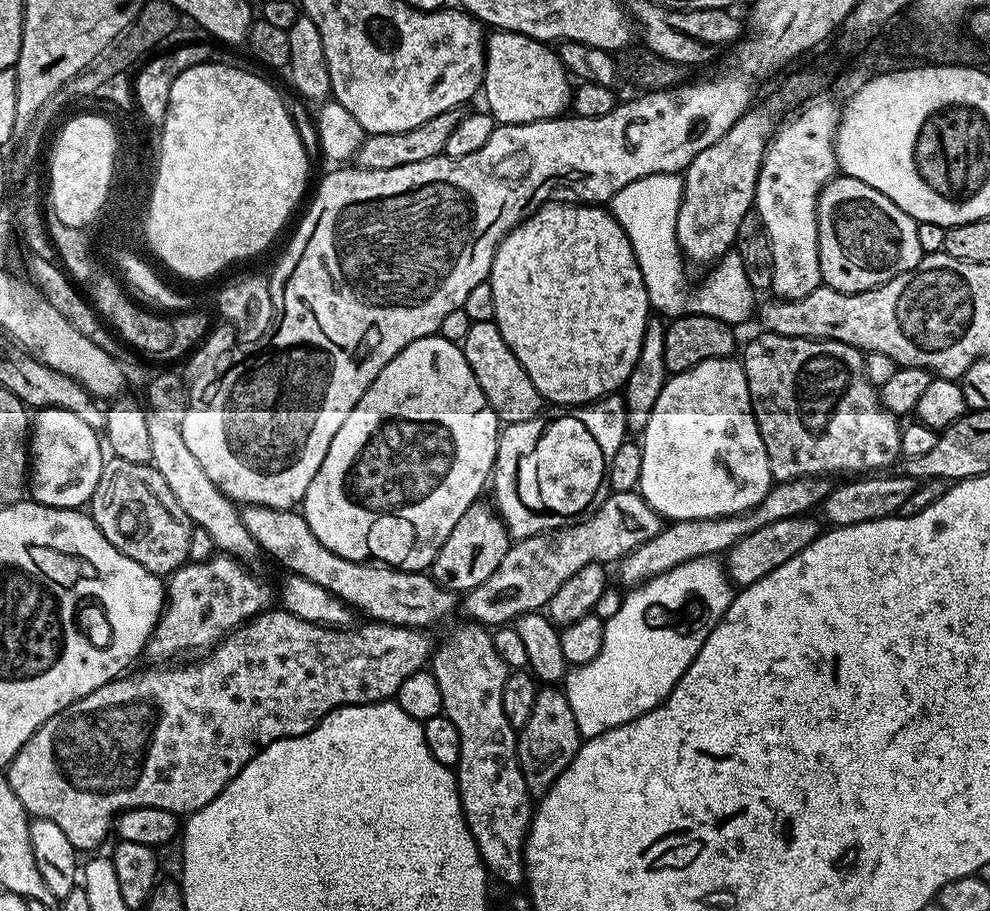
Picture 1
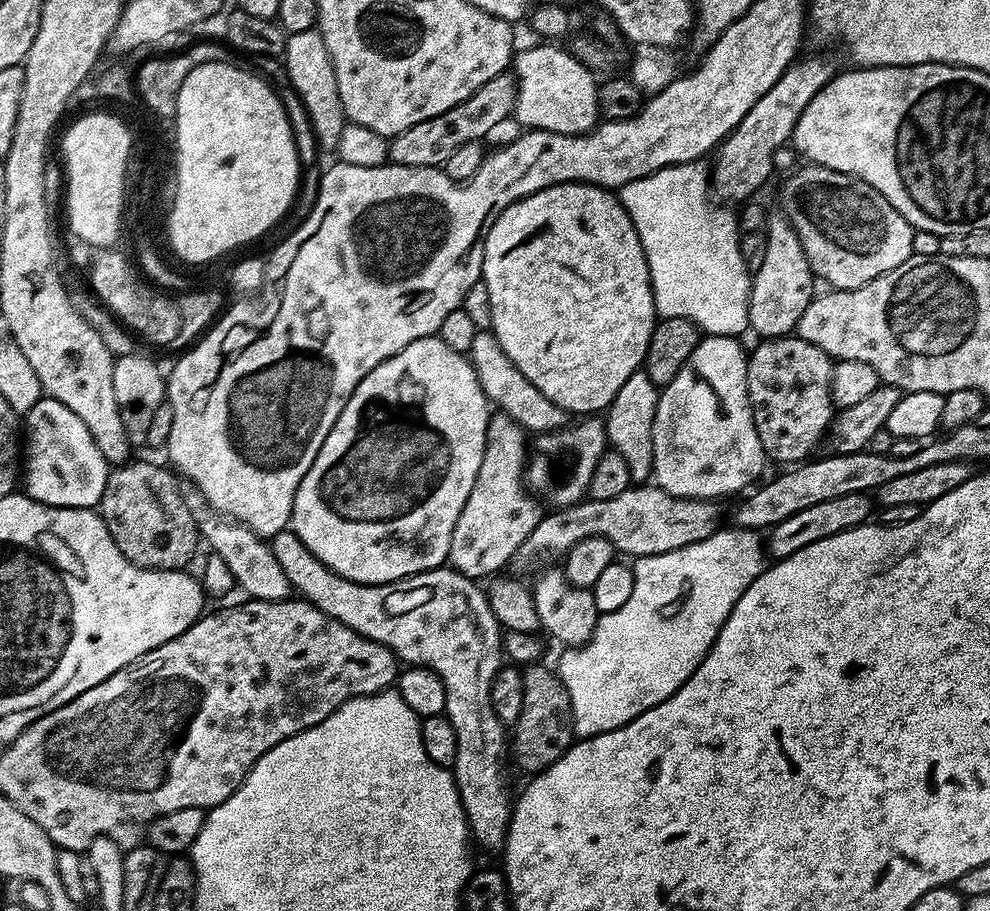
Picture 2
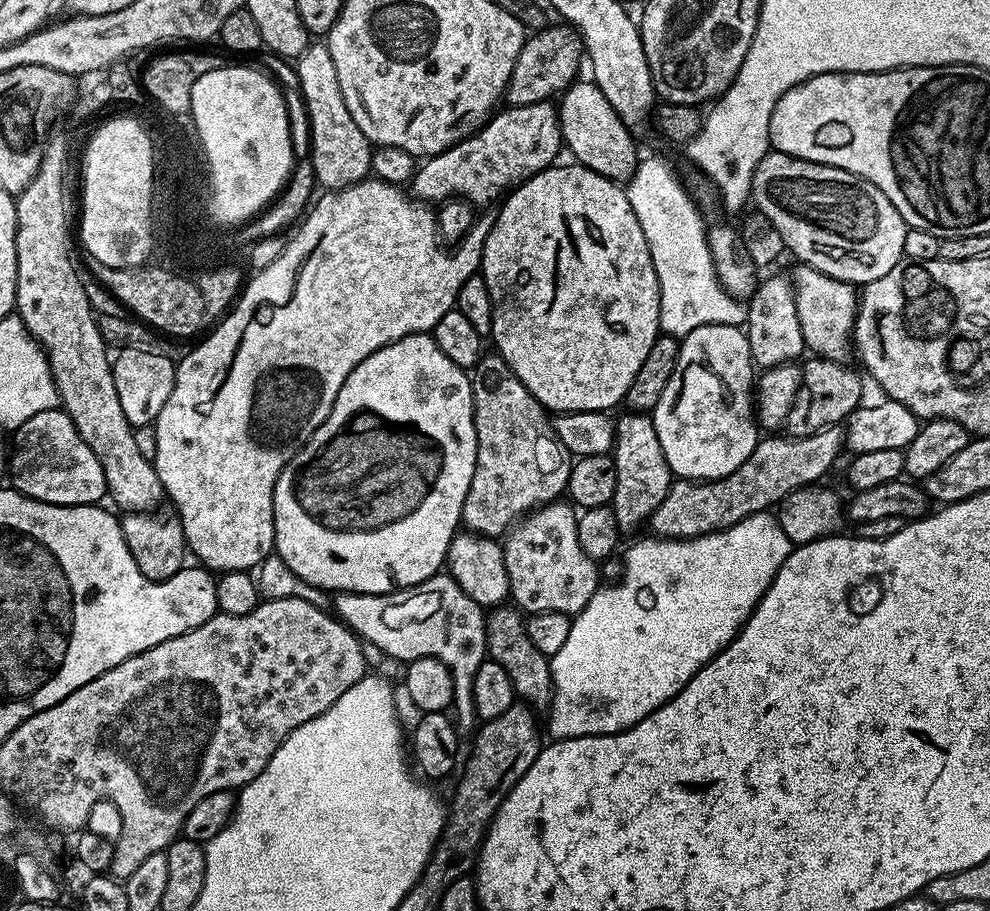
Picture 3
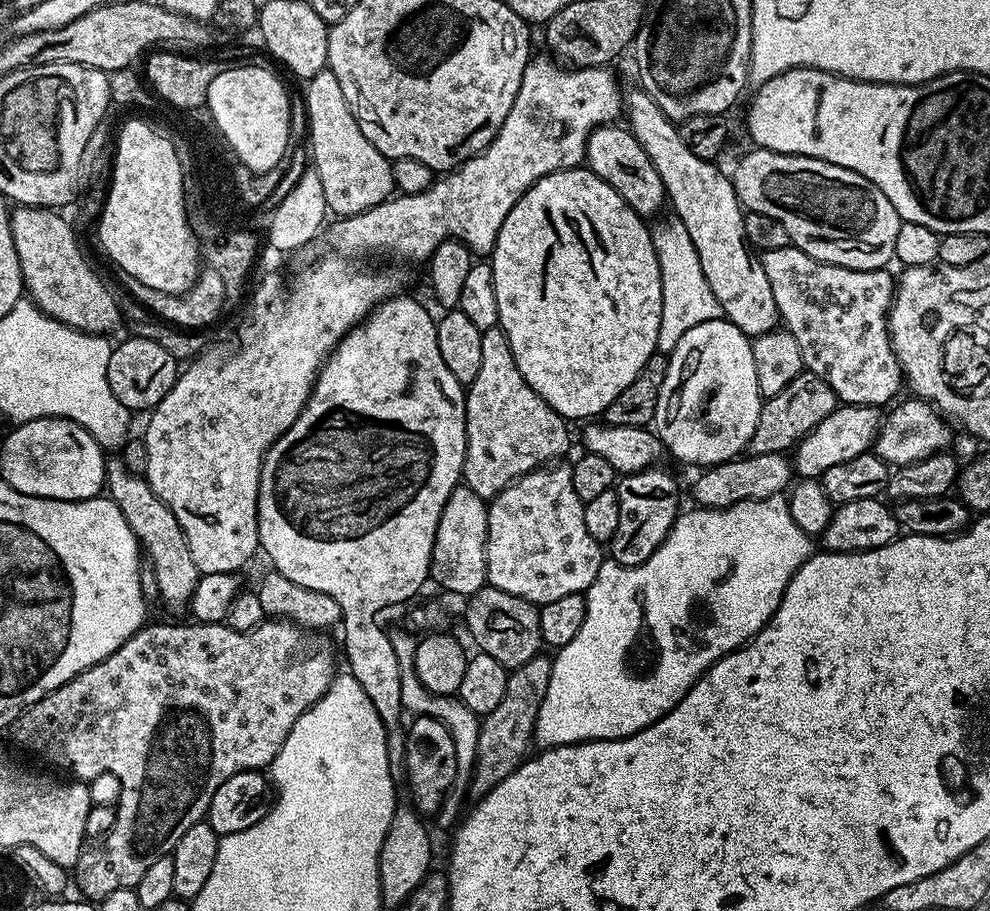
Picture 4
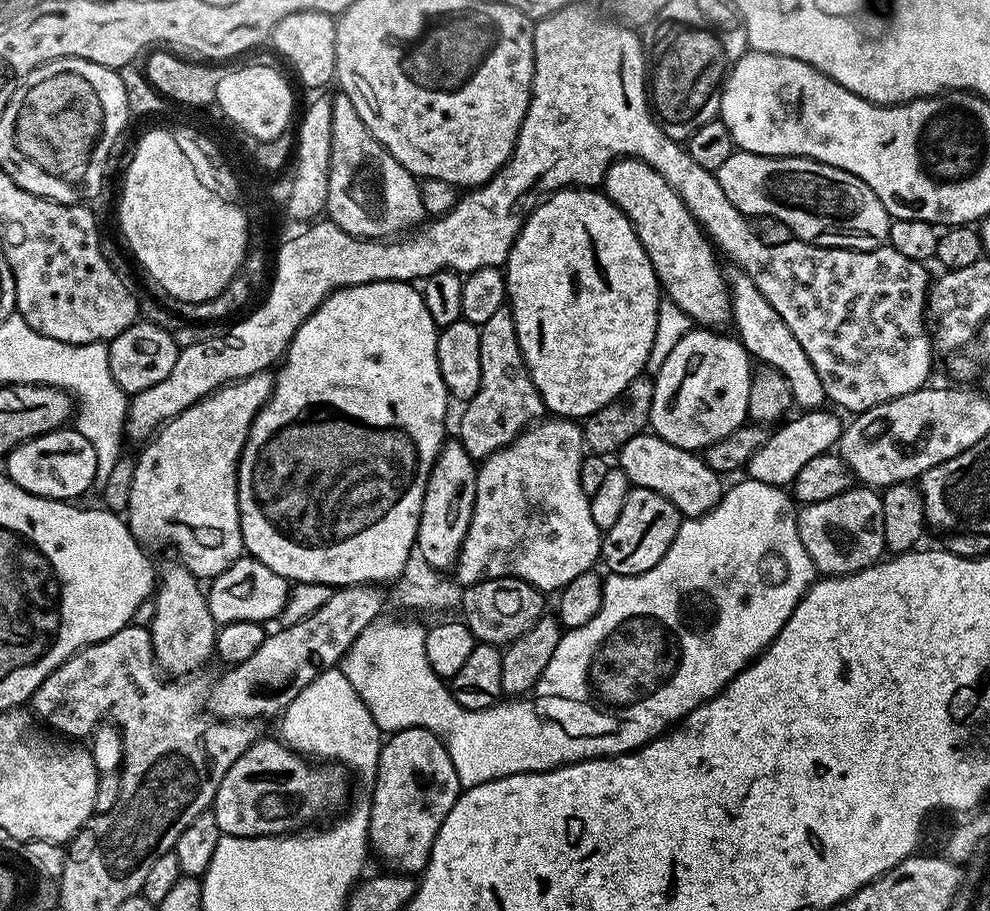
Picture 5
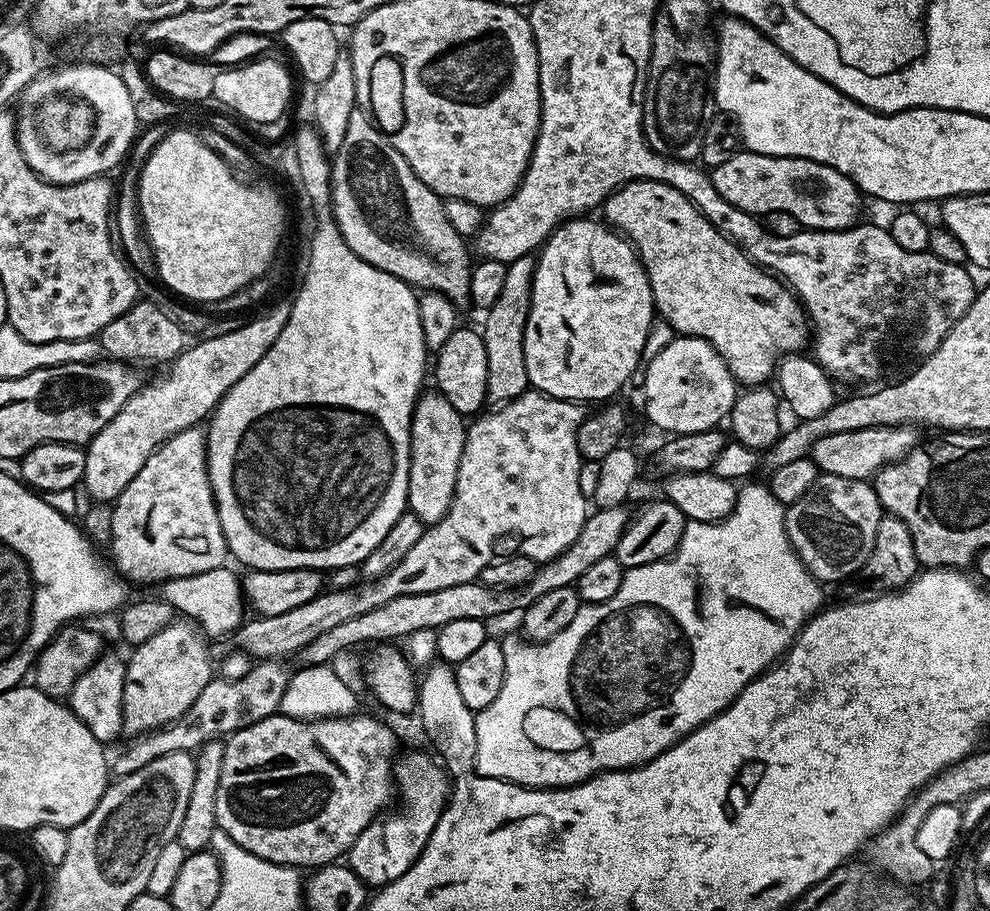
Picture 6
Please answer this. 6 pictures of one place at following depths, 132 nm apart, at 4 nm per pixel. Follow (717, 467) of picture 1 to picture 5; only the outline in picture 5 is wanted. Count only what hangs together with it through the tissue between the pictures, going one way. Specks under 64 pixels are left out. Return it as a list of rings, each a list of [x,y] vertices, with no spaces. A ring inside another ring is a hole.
[[[693,330],[687,332],[682,342],[678,342],[678,346],[670,350],[670,358],[662,362],[662,370],[654,378],[651,431],[666,442],[684,448],[688,452],[708,448],[714,442],[726,438],[726,434],[738,430],[738,426],[742,426],[748,420],[750,378],[754,371],[753,361],[739,339],[731,335],[730,337],[719,336],[716,332],[719,331]]]

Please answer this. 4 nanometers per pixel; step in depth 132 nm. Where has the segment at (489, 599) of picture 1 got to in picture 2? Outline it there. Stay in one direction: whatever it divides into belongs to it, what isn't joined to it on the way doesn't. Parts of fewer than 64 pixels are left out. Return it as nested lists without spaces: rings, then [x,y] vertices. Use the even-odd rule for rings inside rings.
[[[652,482],[627,488],[618,498],[585,498],[569,508],[556,508],[549,516],[548,513],[541,515],[530,538],[526,538],[526,542],[522,542],[522,546],[516,551],[514,564],[515,567],[528,568],[551,556],[563,557],[576,542],[582,542],[582,538],[591,536],[604,537],[617,553],[625,552],[629,558],[666,554],[670,550],[702,542],[702,538],[710,538],[710,534],[719,532],[722,521],[718,505],[716,500],[675,496]]]

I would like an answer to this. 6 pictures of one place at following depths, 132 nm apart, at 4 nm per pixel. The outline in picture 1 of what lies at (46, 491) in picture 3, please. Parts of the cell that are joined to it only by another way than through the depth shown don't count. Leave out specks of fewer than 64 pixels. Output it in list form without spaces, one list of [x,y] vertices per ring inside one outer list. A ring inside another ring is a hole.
[[[37,408],[30,420],[30,496],[37,504],[83,509],[102,478],[106,452],[97,429],[72,410]]]

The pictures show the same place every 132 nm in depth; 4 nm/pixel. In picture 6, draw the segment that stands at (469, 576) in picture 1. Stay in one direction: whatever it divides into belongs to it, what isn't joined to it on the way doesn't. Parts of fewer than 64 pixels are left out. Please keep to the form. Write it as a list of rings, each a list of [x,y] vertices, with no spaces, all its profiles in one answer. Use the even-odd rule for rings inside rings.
[[[523,256],[508,265],[498,302],[486,310],[482,335],[486,346],[486,390],[488,400],[493,405],[509,404],[523,392],[529,391],[530,385],[526,374],[526,350],[524,335],[526,322],[532,305],[532,279],[536,273],[536,256]]]

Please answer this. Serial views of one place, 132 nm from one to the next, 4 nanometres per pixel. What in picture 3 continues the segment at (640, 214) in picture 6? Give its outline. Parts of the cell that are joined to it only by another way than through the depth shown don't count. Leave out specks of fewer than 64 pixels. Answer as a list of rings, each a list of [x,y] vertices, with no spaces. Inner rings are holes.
[[[580,83],[569,84],[558,100],[563,147],[572,151],[571,159],[575,163],[586,165],[607,180],[627,182],[631,180],[638,165],[636,144],[632,141],[633,133],[623,124],[622,118],[610,106],[596,84]]]

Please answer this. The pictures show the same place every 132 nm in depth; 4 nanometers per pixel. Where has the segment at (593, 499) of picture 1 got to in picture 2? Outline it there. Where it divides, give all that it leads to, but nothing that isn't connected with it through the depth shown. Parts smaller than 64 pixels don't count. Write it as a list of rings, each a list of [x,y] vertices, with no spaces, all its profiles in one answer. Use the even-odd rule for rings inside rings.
[[[580,418],[556,432],[545,432],[534,440],[534,451],[526,465],[526,484],[535,493],[548,491],[556,508],[569,508],[588,496],[598,458],[606,451],[604,421],[600,418]]]

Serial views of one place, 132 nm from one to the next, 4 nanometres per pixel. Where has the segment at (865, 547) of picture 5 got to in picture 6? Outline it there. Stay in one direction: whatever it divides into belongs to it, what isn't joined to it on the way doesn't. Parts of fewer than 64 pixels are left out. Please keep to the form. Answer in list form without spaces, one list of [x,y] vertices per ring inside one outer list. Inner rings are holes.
[[[817,475],[814,486],[810,486],[810,490],[806,490],[806,494],[802,494],[802,498],[798,498],[798,502],[787,505],[784,513],[784,525],[786,526],[786,534],[788,540],[792,543],[792,551],[796,553],[796,557],[804,563],[808,573],[816,577],[821,582],[827,580],[844,580],[847,576],[855,577],[859,573],[860,568],[866,562],[866,558],[870,558],[870,550],[874,550],[874,534],[878,534],[878,522],[882,515],[880,507],[880,499],[876,493],[875,487],[867,480],[851,480],[850,478],[838,478],[837,476]]]

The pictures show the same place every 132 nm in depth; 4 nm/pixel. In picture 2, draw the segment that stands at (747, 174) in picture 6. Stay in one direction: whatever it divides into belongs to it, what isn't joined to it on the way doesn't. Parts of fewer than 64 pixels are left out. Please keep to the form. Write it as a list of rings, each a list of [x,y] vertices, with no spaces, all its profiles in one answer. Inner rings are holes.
[[[804,166],[800,168],[784,184],[780,192],[780,200],[784,203],[783,215],[792,223],[798,238],[804,247],[806,258],[810,262],[813,273],[824,280],[829,280],[831,287],[836,290],[846,288],[861,288],[866,282],[894,270],[894,266],[902,266],[908,257],[913,255],[912,233],[914,231],[908,219],[874,186],[862,182],[853,176],[835,172],[819,166]]]

